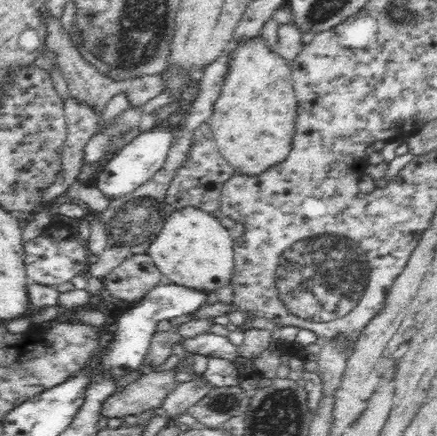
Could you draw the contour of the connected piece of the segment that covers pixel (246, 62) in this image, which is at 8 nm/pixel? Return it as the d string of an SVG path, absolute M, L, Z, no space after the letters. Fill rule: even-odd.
M261 36L240 40L228 57L230 68L208 125L219 153L235 172L249 177L260 175L270 166L284 162L292 150L298 101L290 63L271 50Z

